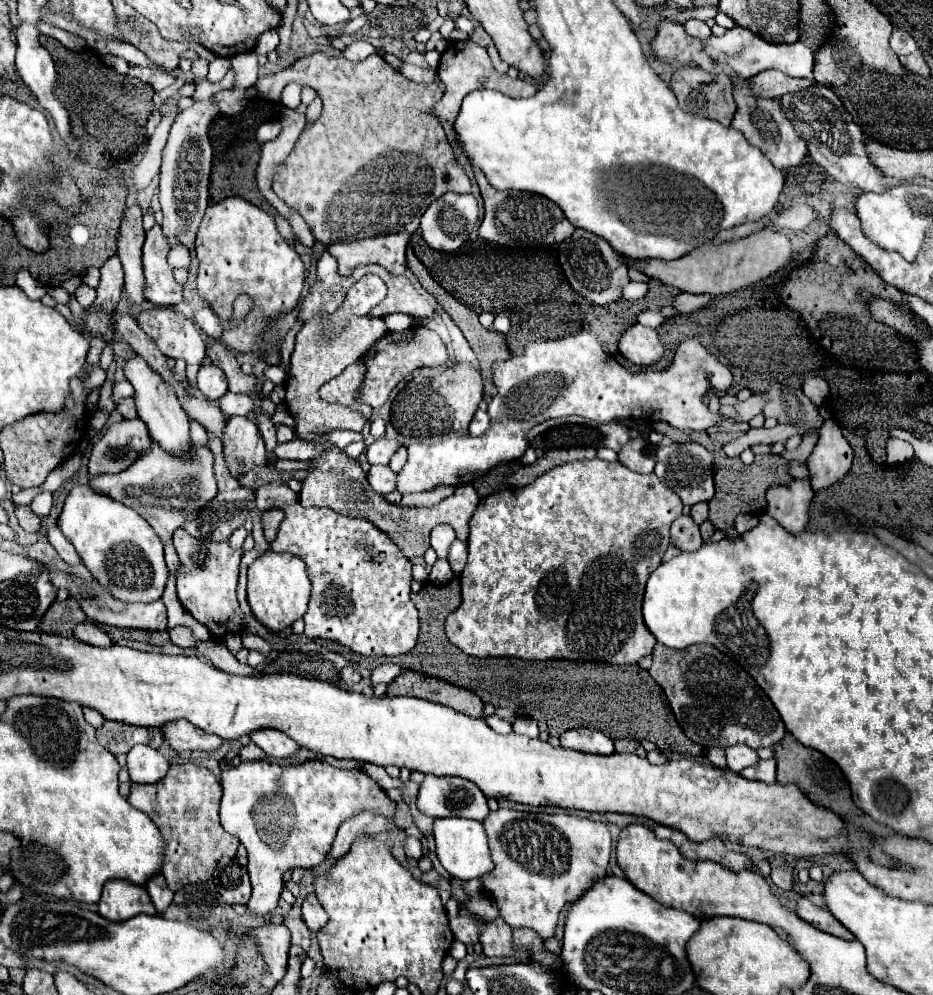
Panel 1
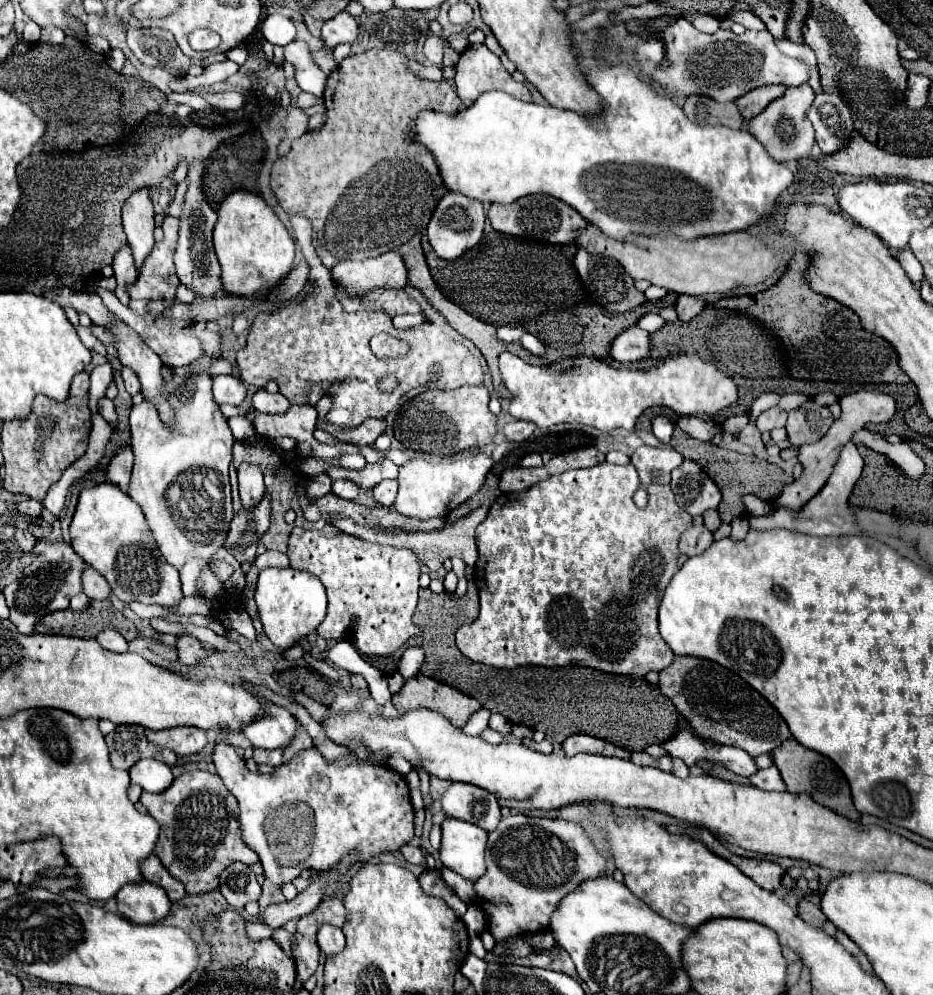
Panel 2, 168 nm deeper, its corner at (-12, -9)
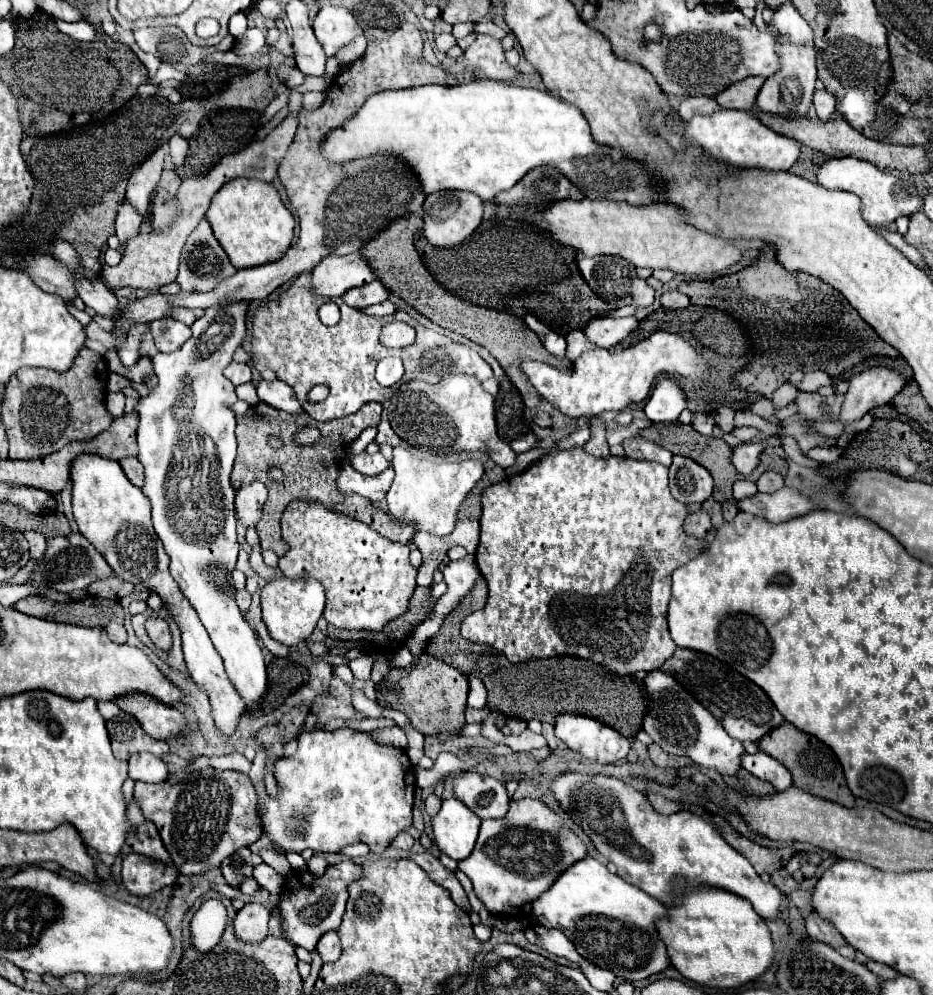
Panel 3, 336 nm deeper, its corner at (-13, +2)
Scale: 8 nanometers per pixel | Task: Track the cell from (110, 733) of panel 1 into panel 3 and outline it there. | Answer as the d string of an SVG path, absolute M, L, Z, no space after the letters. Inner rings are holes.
M119 712L117 718L107 720L107 730L113 746L113 756L119 760L129 760L129 756L135 752L151 752L157 756L169 752L167 742L145 734L139 722L127 712Z

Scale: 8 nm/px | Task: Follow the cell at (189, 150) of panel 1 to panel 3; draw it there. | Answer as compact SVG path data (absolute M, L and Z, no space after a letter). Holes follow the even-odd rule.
M203 218L199 222L199 226L189 234L185 246L183 246L183 252L181 252L181 264L179 264L179 276L177 276L177 284L181 286L181 290L197 290L197 292L209 292L209 290L215 290L225 278L233 276L237 272L237 268L229 262L225 250L221 248L221 244L217 242L217 238L213 236L211 232L211 226L209 222Z

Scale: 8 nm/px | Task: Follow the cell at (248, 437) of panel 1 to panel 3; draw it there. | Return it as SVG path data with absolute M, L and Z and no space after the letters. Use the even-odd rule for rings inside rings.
M253 482L249 486L243 486L235 494L235 514L237 520L245 526L257 526L263 514L263 504L267 500L267 486L261 482Z

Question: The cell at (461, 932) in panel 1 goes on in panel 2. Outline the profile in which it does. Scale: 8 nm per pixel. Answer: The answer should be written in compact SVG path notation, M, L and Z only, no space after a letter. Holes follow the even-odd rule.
M518 813L502 817L498 829L488 833L486 867L488 867L486 875L474 883L476 899L488 917L488 931L500 943L508 941L510 937L550 929L552 913L558 909L564 895L572 893L582 881L606 875L606 857L578 823L570 823L564 819L548 819L548 817L536 819Z

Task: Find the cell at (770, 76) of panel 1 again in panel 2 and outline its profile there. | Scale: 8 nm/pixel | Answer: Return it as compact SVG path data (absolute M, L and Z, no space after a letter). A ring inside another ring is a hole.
M768 85L768 87L758 87L748 91L746 95L736 99L736 105L742 113L744 119L752 119L756 117L760 111L764 111L764 107L768 107L776 97L782 97L786 93L786 85Z

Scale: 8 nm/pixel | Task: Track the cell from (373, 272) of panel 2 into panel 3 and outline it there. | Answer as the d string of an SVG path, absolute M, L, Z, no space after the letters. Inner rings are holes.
M357 252L345 256L327 256L311 272L313 292L327 298L341 296L349 288L363 286L371 280L375 280L375 272Z

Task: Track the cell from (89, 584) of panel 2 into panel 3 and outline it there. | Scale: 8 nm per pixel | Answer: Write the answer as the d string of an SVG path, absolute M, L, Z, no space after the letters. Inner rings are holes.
M111 576L111 578L105 578L105 580L97 580L93 582L89 588L87 588L89 594L93 596L99 596L99 598L107 598L107 600L119 600L127 594L133 592L133 586L117 576Z

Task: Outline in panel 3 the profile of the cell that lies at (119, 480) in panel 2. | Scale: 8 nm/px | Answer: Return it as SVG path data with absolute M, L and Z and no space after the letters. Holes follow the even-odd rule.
M123 458L123 460L119 460L119 464L121 464L125 476L131 480L131 484L141 488L143 486L143 466L141 466L141 462L137 458Z

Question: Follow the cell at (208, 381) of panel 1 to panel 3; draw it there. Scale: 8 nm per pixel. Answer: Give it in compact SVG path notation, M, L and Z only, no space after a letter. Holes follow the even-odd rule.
M231 362L227 368L225 368L225 376L235 384L245 384L251 380L251 368L249 364L239 364L239 362Z

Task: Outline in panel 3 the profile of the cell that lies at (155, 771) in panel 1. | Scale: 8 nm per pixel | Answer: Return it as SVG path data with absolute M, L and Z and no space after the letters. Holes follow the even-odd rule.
M137 752L129 758L129 778L141 782L165 782L169 776L161 758L149 752Z

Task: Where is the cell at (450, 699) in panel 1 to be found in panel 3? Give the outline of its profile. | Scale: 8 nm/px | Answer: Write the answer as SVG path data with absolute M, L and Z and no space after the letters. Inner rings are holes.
M427 652L413 658L411 666L407 668L391 668L389 674L375 684L377 700L385 706L403 712L415 730L421 734L447 734L455 732L465 724L463 712L467 706L467 692L469 682L467 676L455 670L453 666L429 656Z

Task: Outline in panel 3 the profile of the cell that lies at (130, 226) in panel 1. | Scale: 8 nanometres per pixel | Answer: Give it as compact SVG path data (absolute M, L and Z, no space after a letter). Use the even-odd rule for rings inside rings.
M155 150L147 162L141 162L141 166L137 170L133 170L133 174L129 176L127 182L127 200L143 214L149 214L149 202L151 202L151 194L155 192L161 172L163 172L163 160L165 160L165 150Z

